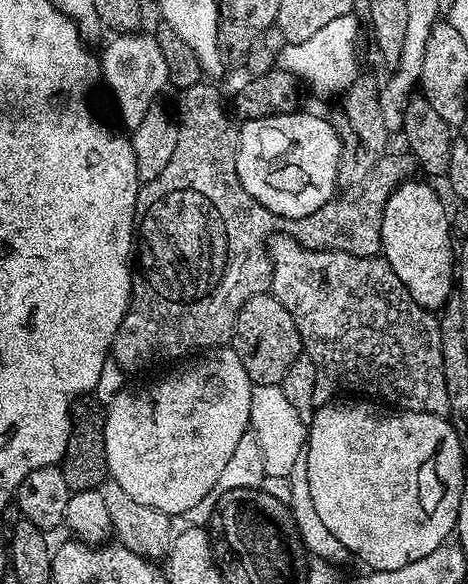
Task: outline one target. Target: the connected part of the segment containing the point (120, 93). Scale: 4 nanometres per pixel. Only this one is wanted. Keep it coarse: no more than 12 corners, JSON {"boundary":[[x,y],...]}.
{"boundary":[[149,32],[111,36],[100,61],[122,121],[136,128],[168,67]]}

